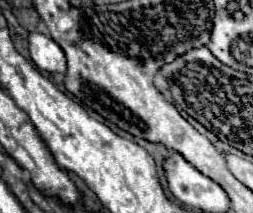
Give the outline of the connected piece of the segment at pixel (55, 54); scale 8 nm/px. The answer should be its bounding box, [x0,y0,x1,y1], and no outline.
[28,32,66,74]

